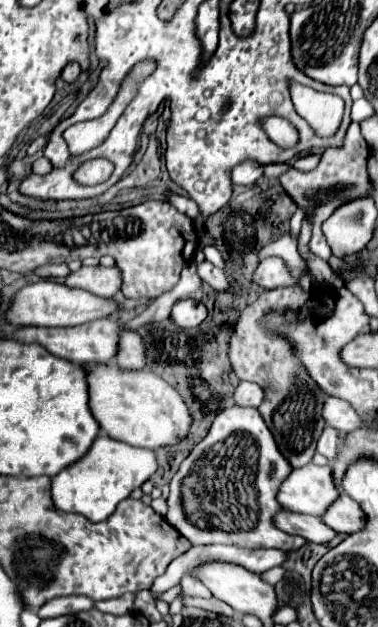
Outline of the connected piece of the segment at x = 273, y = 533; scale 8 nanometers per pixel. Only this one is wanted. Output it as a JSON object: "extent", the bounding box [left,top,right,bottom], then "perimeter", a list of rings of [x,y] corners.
{"extent":[165,407,305,549],"perimeter":[[[229,407],[223,409],[207,437],[193,447],[189,457],[181,463],[179,471],[169,483],[169,511],[165,519],[169,525],[179,529],[181,535],[185,535],[193,545],[213,545],[213,543],[229,543],[229,545],[243,545],[253,541],[279,541],[279,549],[297,549],[297,545],[305,545],[301,537],[293,537],[287,533],[281,533],[279,529],[273,529],[271,517],[273,513],[281,511],[281,505],[277,505],[277,485],[289,475],[289,463],[285,457],[281,457],[273,435],[269,433],[265,421],[261,419],[257,409],[249,407]]]}

